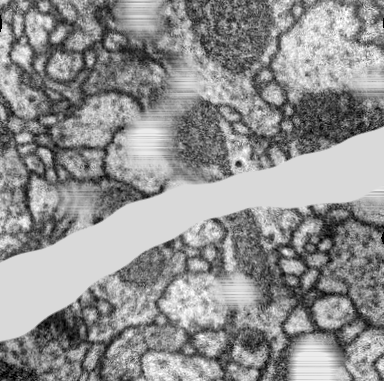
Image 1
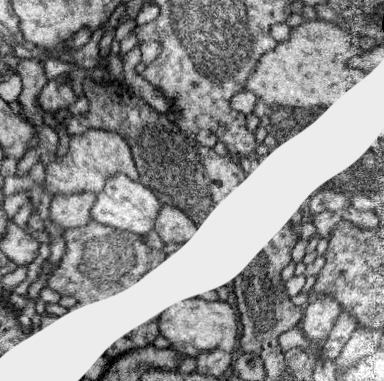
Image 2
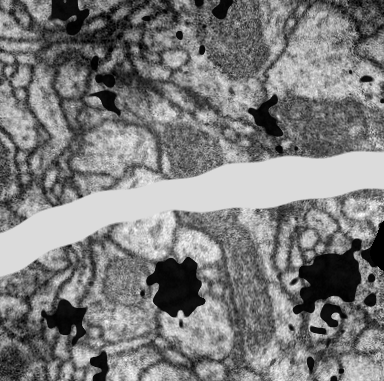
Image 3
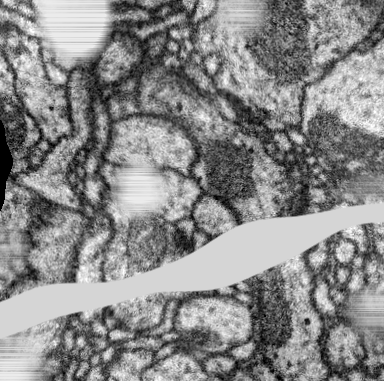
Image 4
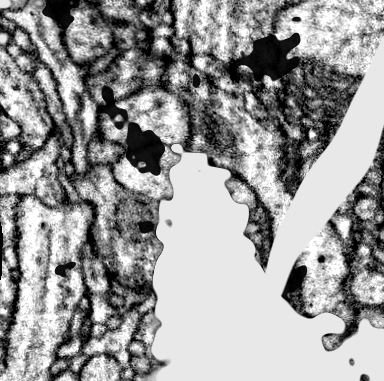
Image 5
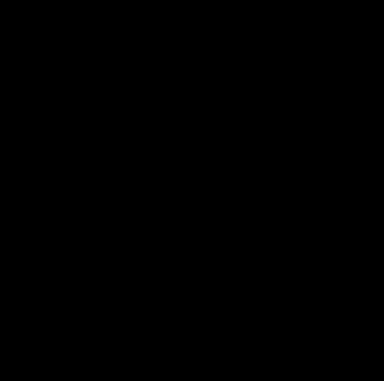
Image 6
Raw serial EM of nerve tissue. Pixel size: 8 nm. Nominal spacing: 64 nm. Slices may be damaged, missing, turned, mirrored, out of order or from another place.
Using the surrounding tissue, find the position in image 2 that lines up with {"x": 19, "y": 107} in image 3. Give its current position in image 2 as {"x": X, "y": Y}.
{"x": 9, "y": 113}

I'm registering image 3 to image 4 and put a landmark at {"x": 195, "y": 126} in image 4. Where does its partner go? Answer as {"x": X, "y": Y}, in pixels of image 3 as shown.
{"x": 160, "y": 120}

